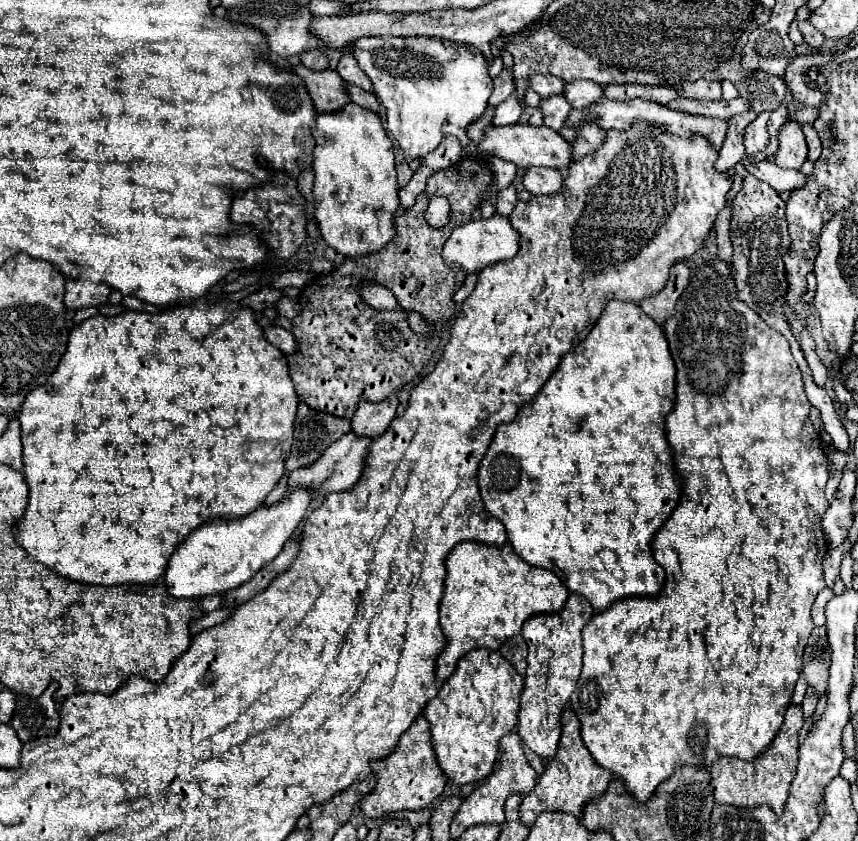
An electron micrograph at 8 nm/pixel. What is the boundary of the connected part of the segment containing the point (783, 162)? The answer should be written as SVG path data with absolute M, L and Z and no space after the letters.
M787 122L779 130L779 152L775 164L781 168L801 168L807 162L807 142L799 122Z

